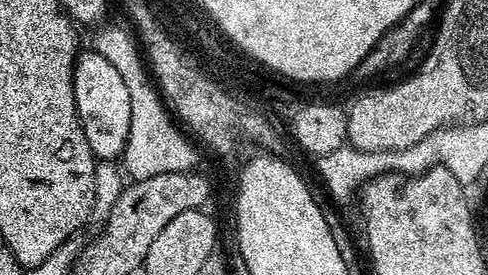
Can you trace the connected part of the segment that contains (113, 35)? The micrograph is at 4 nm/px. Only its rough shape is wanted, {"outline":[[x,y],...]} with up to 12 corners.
{"outline":[[114,24],[97,29],[128,89],[129,179],[195,171],[198,152],[172,119],[139,41]]}

